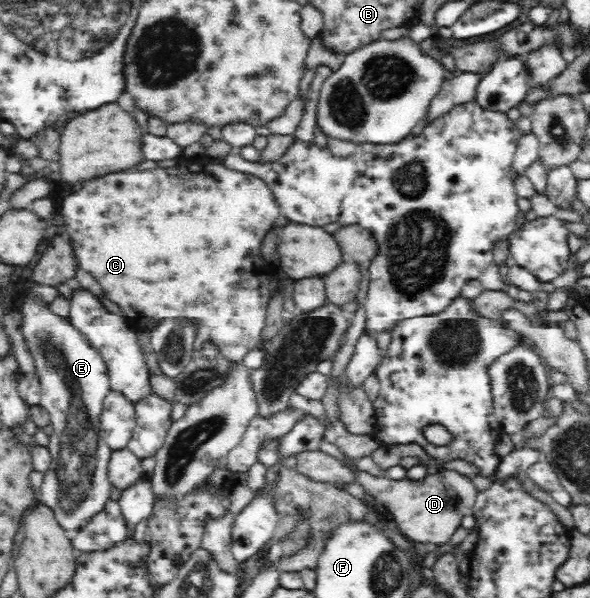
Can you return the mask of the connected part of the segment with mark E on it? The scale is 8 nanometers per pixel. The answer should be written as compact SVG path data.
M36 296L25 297L20 313L23 317L20 330L22 330L28 350L36 363L35 374L41 386L39 404L49 412L51 425L54 428L48 445L52 465L50 470L44 473L39 487L38 500L53 509L54 516L57 517L62 528L75 532L84 520L94 516L106 504L106 500L110 499L112 484L107 466L113 450L99 436L101 431L99 416L103 400L112 389L109 377L110 369L106 367L106 360L102 357L102 353L90 345L88 337L82 335L72 325L69 317L54 313L50 306L42 306L42 302Z

